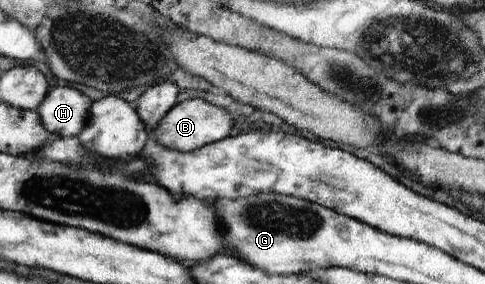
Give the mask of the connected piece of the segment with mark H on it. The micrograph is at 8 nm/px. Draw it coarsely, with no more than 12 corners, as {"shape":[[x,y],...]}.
{"shape":[[52,87],[36,111],[52,136],[77,137],[93,102]]}

